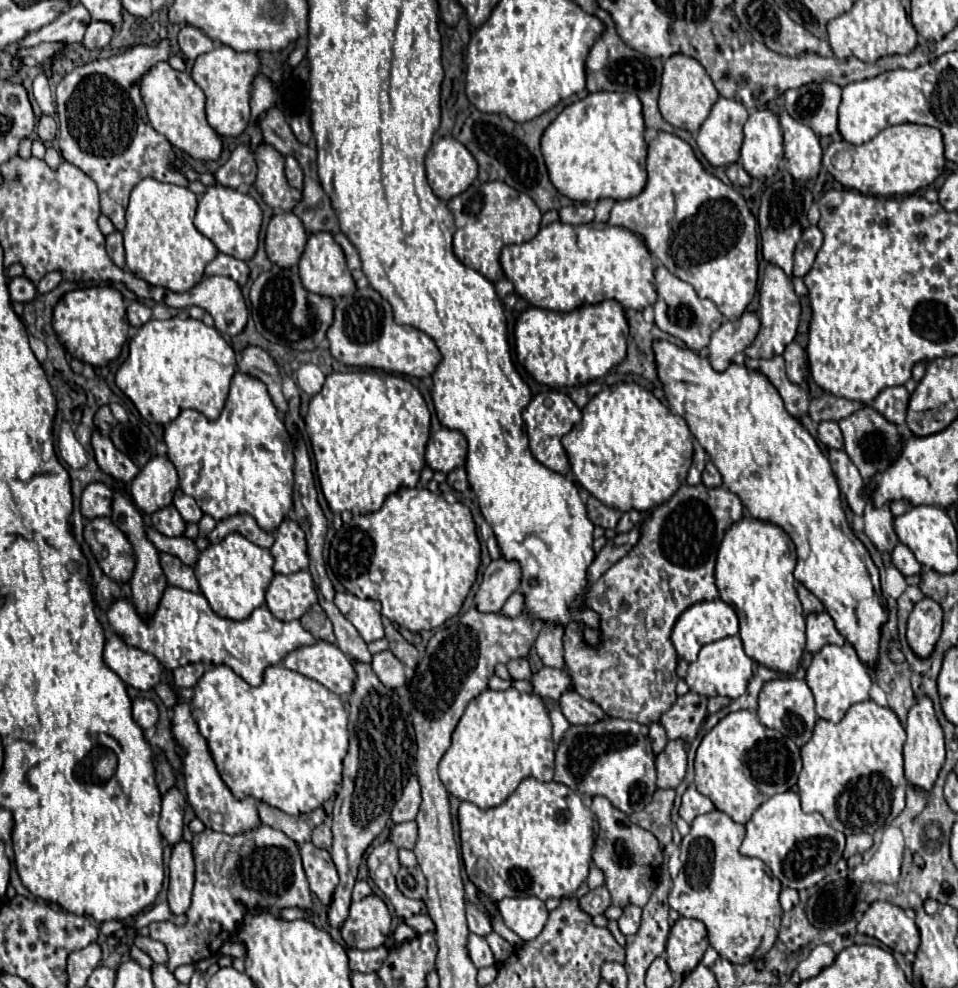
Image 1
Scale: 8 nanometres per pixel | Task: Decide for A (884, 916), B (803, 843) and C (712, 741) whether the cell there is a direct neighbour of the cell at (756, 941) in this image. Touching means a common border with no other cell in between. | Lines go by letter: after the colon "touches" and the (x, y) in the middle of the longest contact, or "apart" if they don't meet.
A: apart
B: touches (757, 858)
C: touches (729, 816)

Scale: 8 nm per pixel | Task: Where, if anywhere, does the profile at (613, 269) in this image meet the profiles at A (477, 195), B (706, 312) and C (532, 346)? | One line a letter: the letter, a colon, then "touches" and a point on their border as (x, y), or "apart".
A: touches (510, 244)
B: touches (655, 284)
C: touches (577, 306)

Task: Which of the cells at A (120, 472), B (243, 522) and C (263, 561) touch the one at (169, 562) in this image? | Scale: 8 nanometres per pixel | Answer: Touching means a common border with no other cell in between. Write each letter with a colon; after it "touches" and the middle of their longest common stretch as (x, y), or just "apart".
A: apart
B: apart
C: touches (196, 578)

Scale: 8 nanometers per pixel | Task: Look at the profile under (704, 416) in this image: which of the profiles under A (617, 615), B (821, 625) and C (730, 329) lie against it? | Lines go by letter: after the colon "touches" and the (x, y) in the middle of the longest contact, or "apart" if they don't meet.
A: touches (737, 496)
B: touches (835, 625)
C: touches (720, 370)

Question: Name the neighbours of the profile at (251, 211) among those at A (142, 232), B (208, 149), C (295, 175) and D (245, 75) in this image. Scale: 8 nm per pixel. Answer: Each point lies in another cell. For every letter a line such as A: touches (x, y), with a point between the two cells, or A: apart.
A: touches (201, 232)
B: apart
C: apart
D: apart

